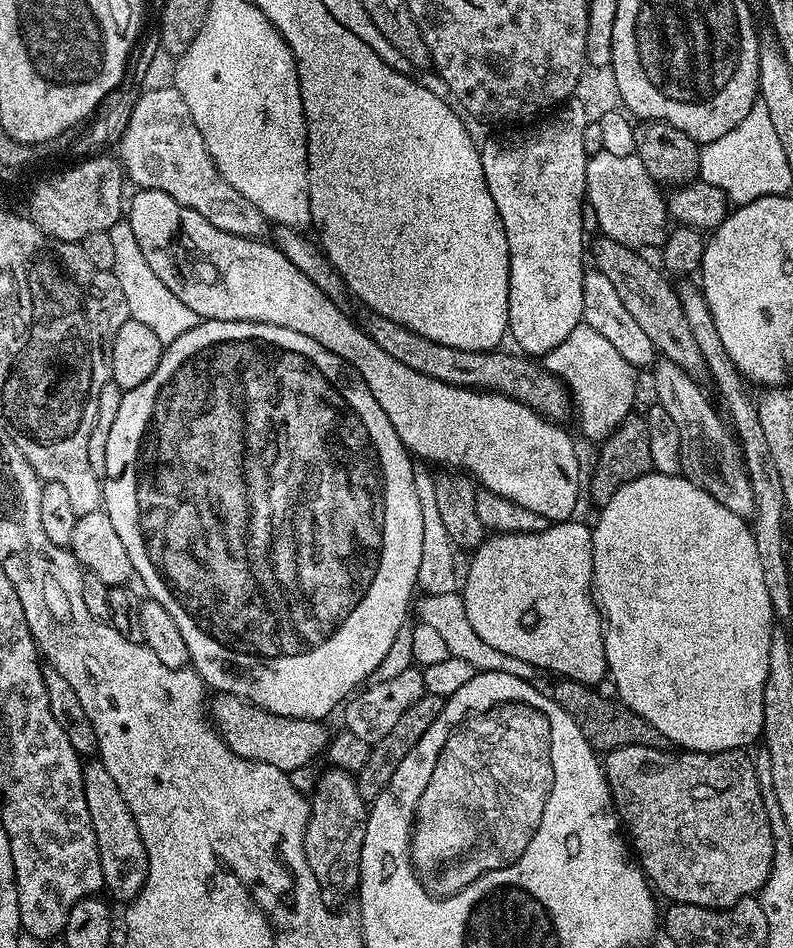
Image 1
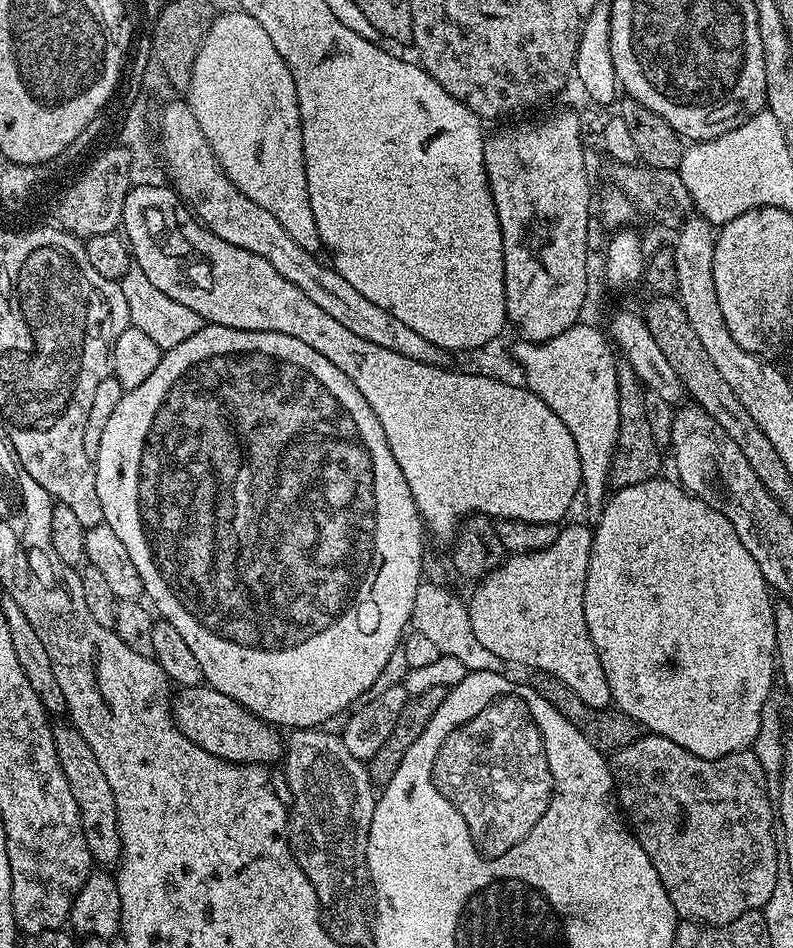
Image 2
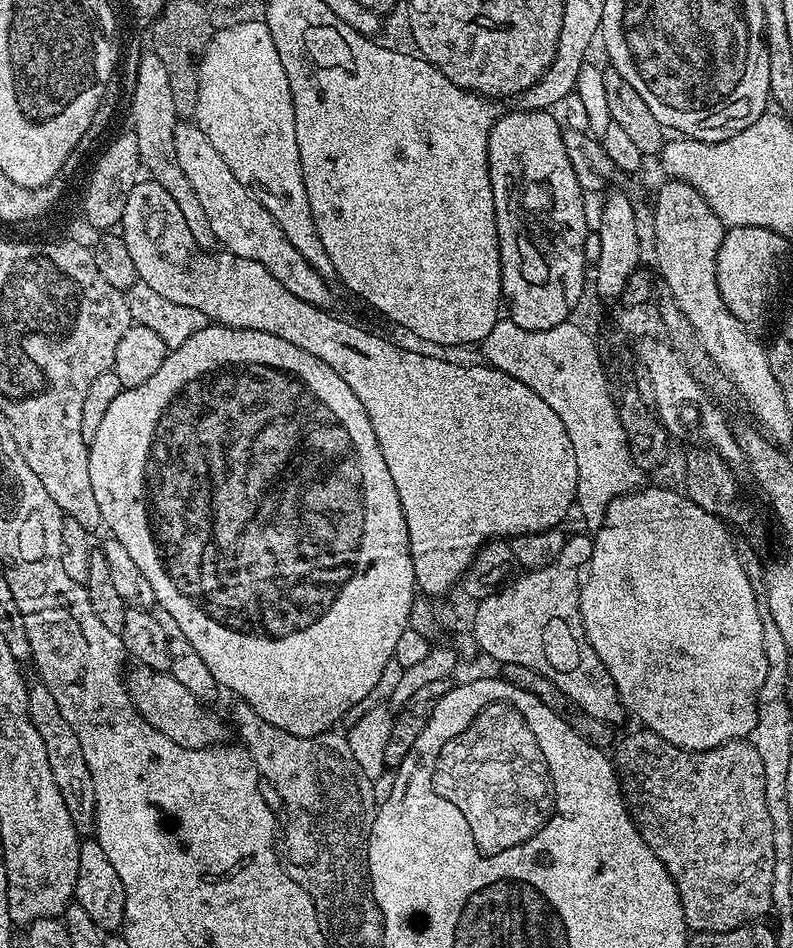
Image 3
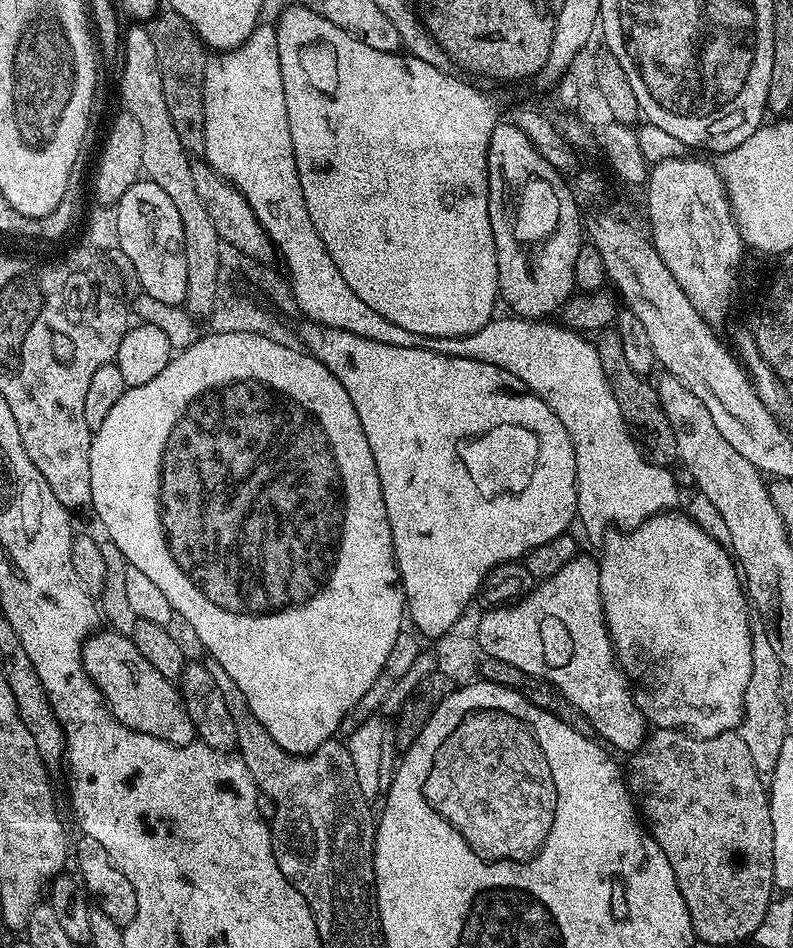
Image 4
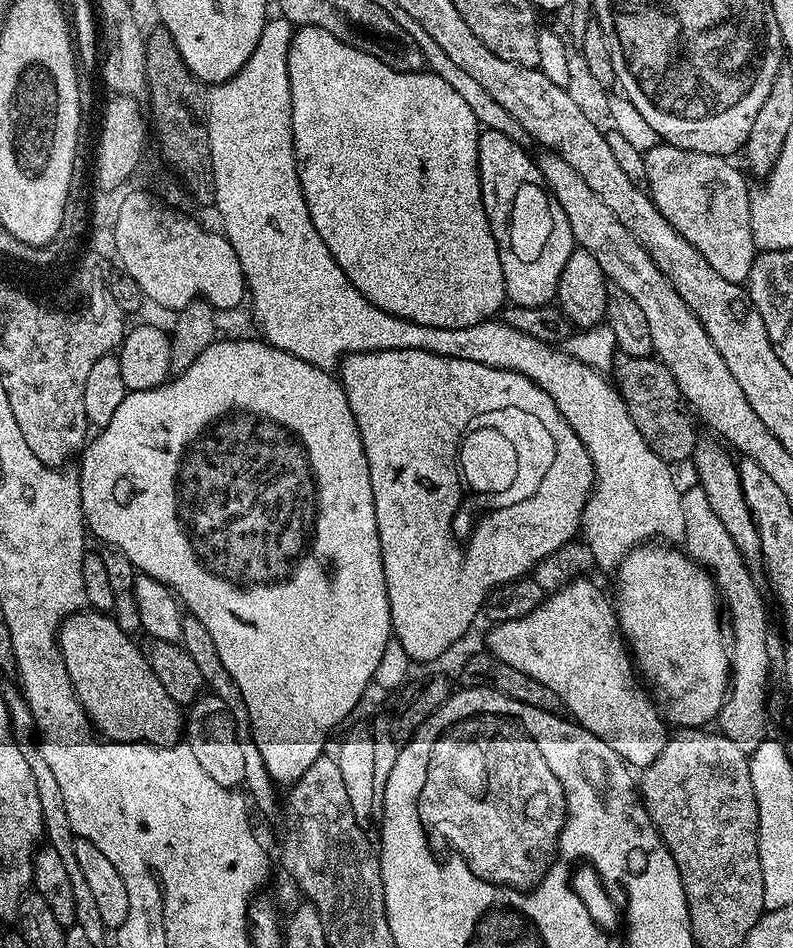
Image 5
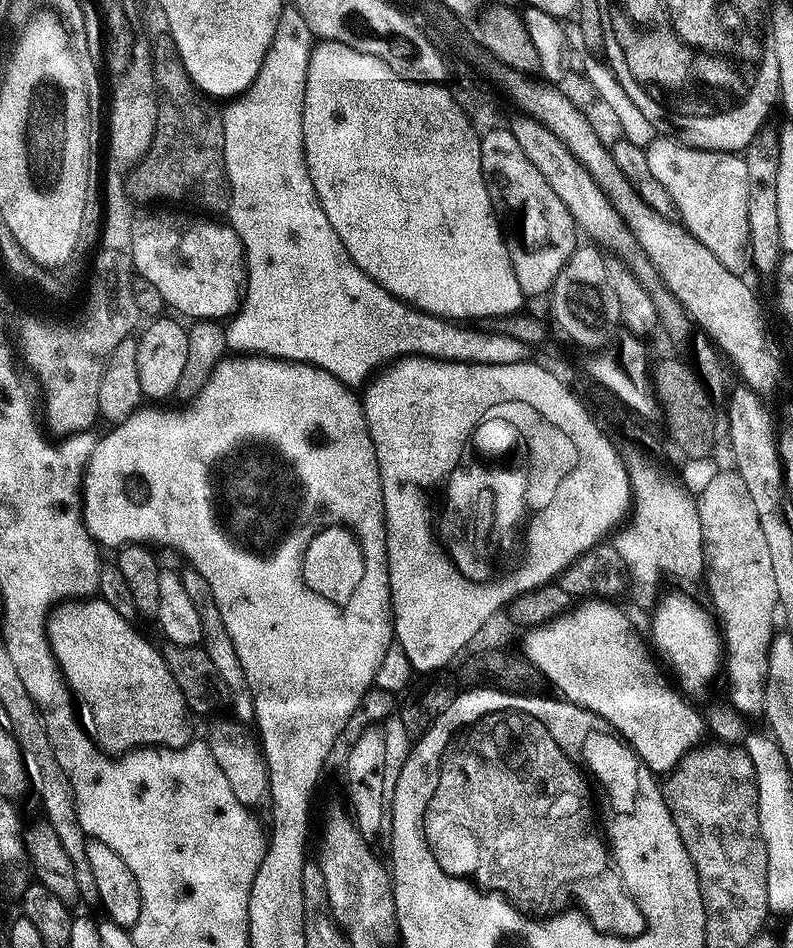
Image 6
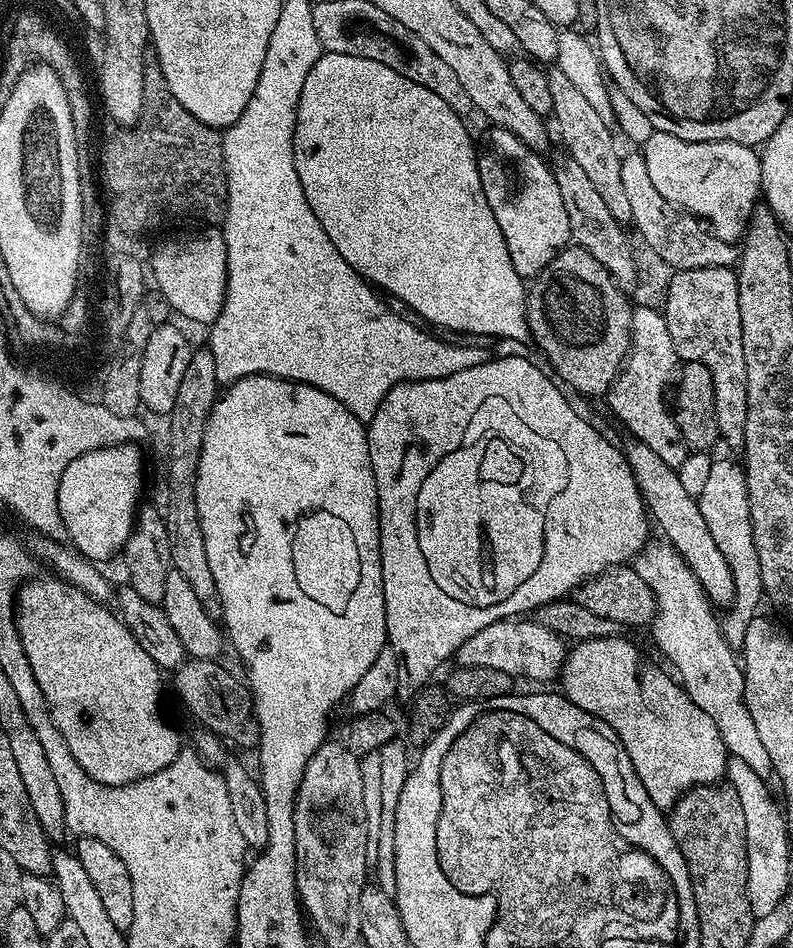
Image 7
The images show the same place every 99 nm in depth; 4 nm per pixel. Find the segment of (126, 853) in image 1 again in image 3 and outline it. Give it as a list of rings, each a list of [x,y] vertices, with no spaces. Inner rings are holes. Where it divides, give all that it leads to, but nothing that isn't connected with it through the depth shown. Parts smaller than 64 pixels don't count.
[[[39,682],[28,684],[28,713],[34,722],[34,730],[42,734],[42,743],[46,746],[46,758],[50,761],[50,774],[54,774],[58,794],[62,794],[62,802],[66,802],[66,810],[70,810],[70,818],[77,832],[91,833],[96,826],[94,778],[90,778],[90,766],[86,766],[86,758],[82,754],[78,734],[74,734],[70,722],[62,718],[62,710],[58,702],[54,702],[54,694],[50,694],[45,684]]]

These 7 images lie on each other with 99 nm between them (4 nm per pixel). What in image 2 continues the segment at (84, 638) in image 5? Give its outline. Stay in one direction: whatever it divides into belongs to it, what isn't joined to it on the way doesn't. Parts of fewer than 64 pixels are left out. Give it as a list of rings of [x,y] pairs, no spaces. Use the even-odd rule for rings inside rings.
[[[181,687],[172,700],[172,717],[176,720],[176,729],[190,738],[194,746],[202,746],[202,750],[223,760],[235,764],[272,766],[275,760],[277,763],[281,759],[281,733],[273,725],[255,716],[249,708],[243,708],[234,698],[213,688]]]

